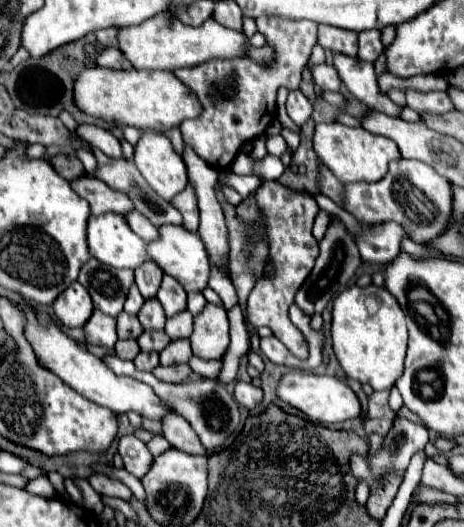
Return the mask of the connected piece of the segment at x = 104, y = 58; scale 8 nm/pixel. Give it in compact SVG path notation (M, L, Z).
M107 47L99 57L97 57L97 65L109 67L109 69L131 69L133 65L129 63L129 59L125 59L125 55L119 53L119 47Z

